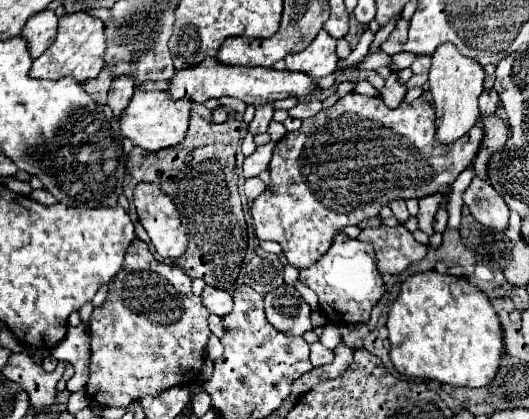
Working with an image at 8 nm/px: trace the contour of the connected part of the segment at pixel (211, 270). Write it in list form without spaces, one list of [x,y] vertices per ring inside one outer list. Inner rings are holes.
[[[192,114],[190,130],[184,142],[170,150],[146,152],[134,148],[126,160],[124,194],[129,202],[129,216],[136,226],[136,236],[150,244],[146,230],[140,226],[138,215],[132,206],[132,190],[138,182],[154,182],[166,190],[178,206],[182,224],[188,234],[188,250],[180,258],[168,258],[168,264],[184,270],[190,278],[202,278],[208,286],[222,288],[226,292],[234,290],[240,264],[246,254],[246,220],[242,212],[242,202],[238,194],[238,174],[236,174],[236,148],[240,142],[242,122],[236,118],[224,124],[212,124],[198,114]],[[192,156],[192,166],[184,164],[184,158]]]

